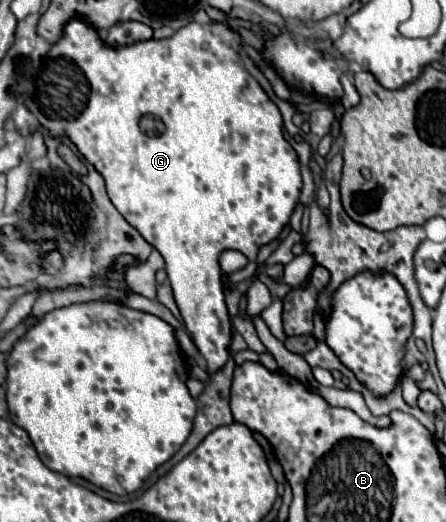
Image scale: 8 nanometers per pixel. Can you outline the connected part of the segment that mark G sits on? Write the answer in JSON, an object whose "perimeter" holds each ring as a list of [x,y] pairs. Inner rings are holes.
{"perimeter":[[[72,16],[68,20],[68,24],[64,26],[62,38],[50,46],[48,54],[53,59],[58,58],[58,56],[66,56],[66,58],[74,60],[82,68],[82,72],[86,72],[86,80],[90,80],[90,104],[86,104],[86,112],[82,112],[82,116],[74,118],[72,122],[68,122],[68,120],[40,120],[40,116],[36,116],[38,122],[48,130],[50,136],[54,136],[54,138],[68,136],[76,144],[78,152],[106,180],[106,190],[108,190],[108,196],[110,196],[112,204],[116,206],[116,210],[126,218],[126,222],[130,226],[134,226],[144,236],[146,242],[150,242],[164,256],[166,272],[168,272],[168,278],[170,278],[170,284],[172,284],[174,298],[176,298],[176,304],[180,308],[182,320],[186,324],[186,330],[190,332],[194,344],[198,346],[202,358],[208,364],[208,370],[212,370],[212,372],[220,370],[226,364],[228,354],[230,354],[230,332],[232,332],[230,316],[228,316],[226,302],[224,302],[224,290],[222,290],[222,282],[220,282],[218,256],[220,256],[222,250],[232,248],[232,250],[242,252],[248,260],[254,262],[256,256],[258,256],[258,250],[260,250],[260,236],[262,238],[266,236],[266,244],[268,244],[282,232],[284,224],[288,224],[288,220],[290,220],[290,214],[292,214],[292,210],[294,210],[294,206],[298,202],[300,188],[302,188],[298,156],[292,150],[292,146],[284,140],[284,134],[282,134],[282,114],[280,114],[278,106],[270,100],[270,96],[262,90],[262,86],[242,68],[240,56],[238,56],[238,50],[234,48],[234,44],[240,46],[242,38],[240,38],[238,30],[230,28],[226,22],[212,22],[212,24],[190,22],[188,26],[180,28],[170,38],[162,38],[162,40],[152,38],[152,40],[140,40],[140,42],[126,44],[126,46],[110,46],[110,44],[104,44],[104,40],[100,38],[98,28],[88,24],[82,16]],[[144,114],[158,116],[164,122],[166,130],[160,136],[148,136],[148,140],[146,140],[146,134],[142,134],[142,130],[140,130],[140,118]]]}

